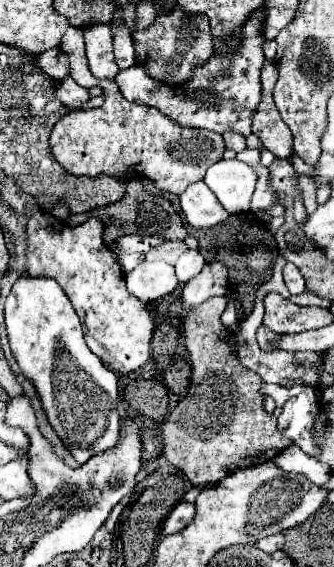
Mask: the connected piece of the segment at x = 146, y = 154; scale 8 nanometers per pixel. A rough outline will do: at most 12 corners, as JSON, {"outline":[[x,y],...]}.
{"outline":[[82,29],[60,49],[66,107],[50,149],[70,175],[148,177],[180,195],[222,159],[222,135],[178,127],[90,73]]}

